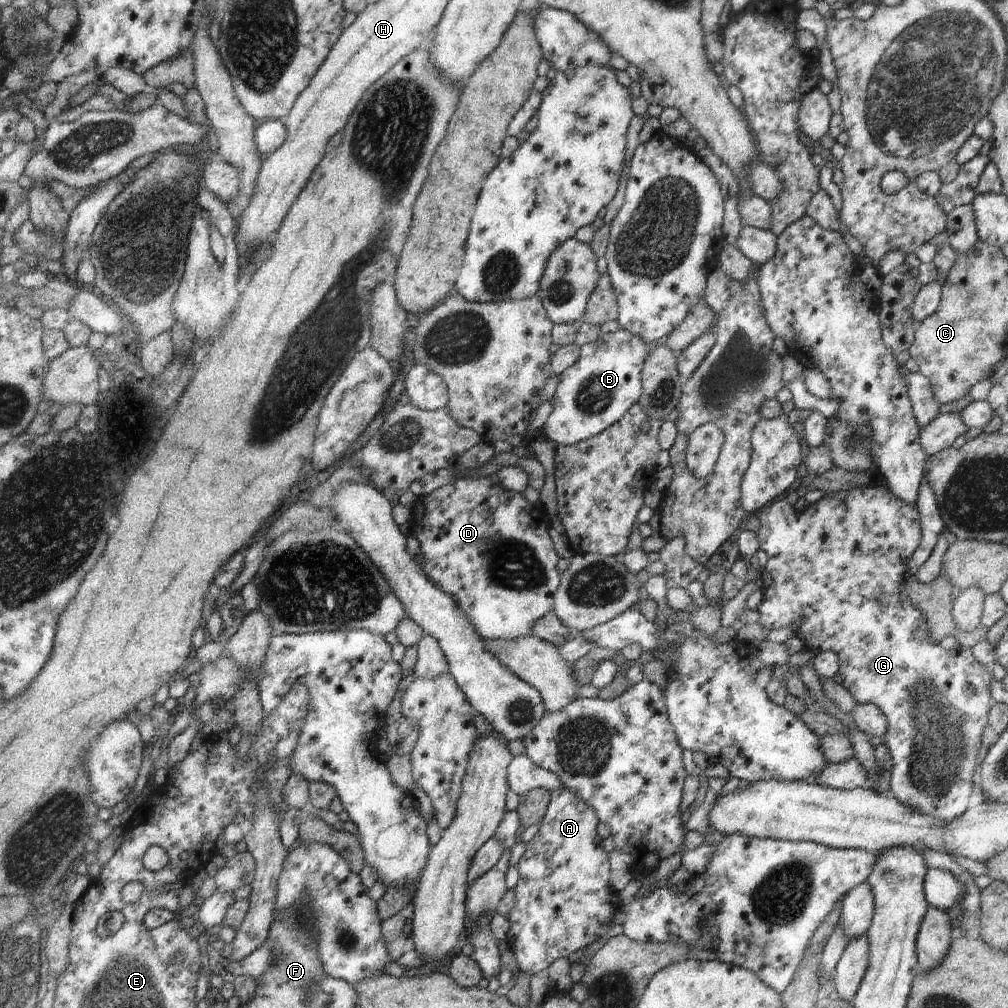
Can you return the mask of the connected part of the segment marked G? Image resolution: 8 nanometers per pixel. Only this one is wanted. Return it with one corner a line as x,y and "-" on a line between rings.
876,482
871,485
852,488
848,491
835,491
824,494
817,502
808,504
803,512
796,512
793,506
789,505
783,498
772,504
763,506
757,512
759,528
755,533
759,548
767,555
766,568
763,575
763,582
760,585
762,590
761,602
757,605
756,611
759,614
757,624
765,630
785,628
801,619
796,628
791,626
793,637
797,637
803,646
813,652
829,651
837,656
838,673
841,675
841,686
851,695
854,701
859,704
869,703
876,706
886,718
888,730
882,737
885,746
888,748
892,763
887,795
897,799
903,806
916,809
921,814
927,814
933,820
951,822
953,818
960,817
969,804
971,791
975,790
975,768
978,764
977,755
979,746
982,743
982,736
988,726
988,712
992,703
989,694
989,684
993,680
990,670
979,664
971,654
969,648
944,649
938,643
929,640
929,630
923,614
917,610
903,594
901,584
907,580
907,561
909,556
915,552
921,540
921,528
917,508
914,504
906,504
899,500
893,493
881,484

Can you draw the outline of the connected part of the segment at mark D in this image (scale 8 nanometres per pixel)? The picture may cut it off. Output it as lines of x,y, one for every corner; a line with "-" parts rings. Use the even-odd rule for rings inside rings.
497,475
454,478
448,485
418,497
410,520
411,534
420,543
425,559
425,572
457,600
483,639
504,641
533,636
537,622
554,610
561,575
557,570
559,556
547,532
550,518
542,506
532,503
524,493
509,490

